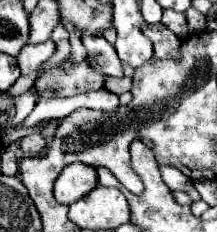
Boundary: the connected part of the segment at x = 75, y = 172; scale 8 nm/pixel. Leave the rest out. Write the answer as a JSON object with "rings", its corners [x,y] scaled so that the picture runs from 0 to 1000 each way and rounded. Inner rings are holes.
{"rings":[[[369,698],[304,716],[267,776],[249,784],[249,853],[276,879],[323,888],[332,871],[369,862],[387,836],[424,828],[452,793],[452,759],[442,759],[442,724],[424,716],[387,716]]]}

